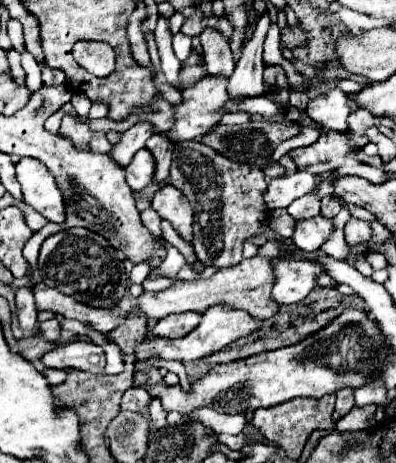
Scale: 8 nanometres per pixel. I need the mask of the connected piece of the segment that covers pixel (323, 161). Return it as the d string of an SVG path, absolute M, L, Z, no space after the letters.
M328 131L319 136L319 140L311 146L291 150L291 158L299 168L311 168L313 174L321 174L325 170L333 170L341 164L345 154L353 152L367 144L367 136L353 136L351 132Z

